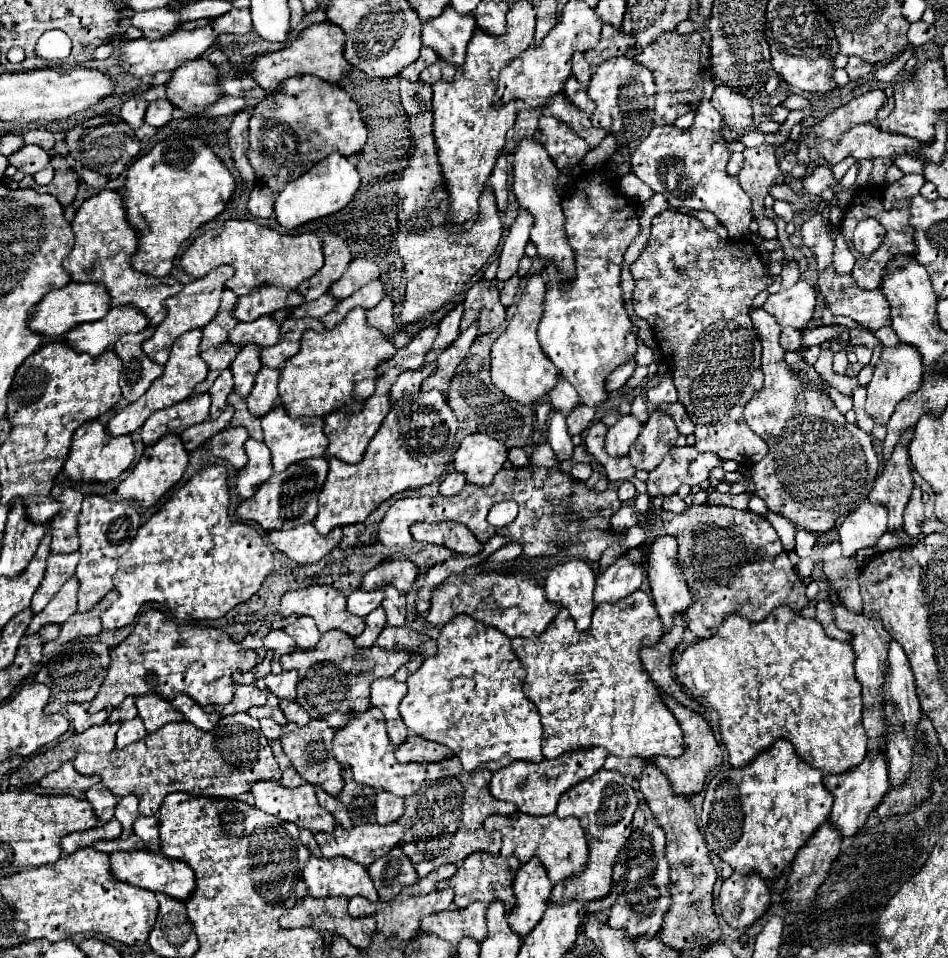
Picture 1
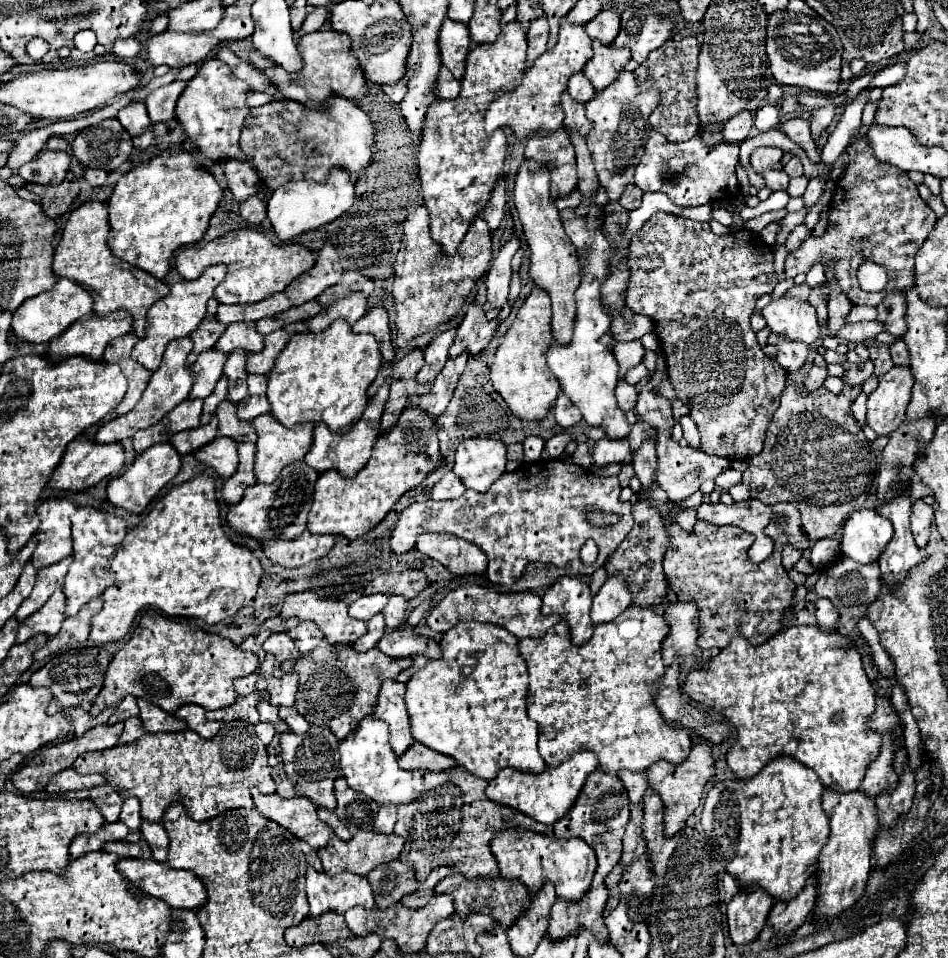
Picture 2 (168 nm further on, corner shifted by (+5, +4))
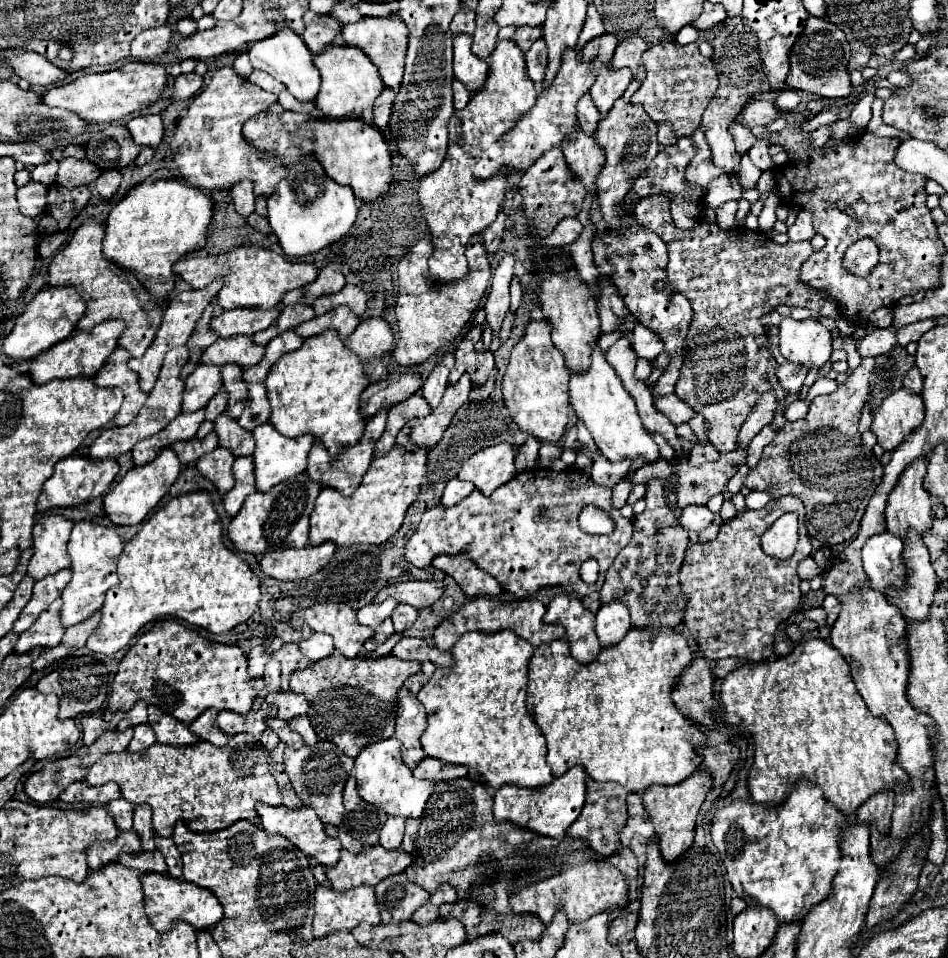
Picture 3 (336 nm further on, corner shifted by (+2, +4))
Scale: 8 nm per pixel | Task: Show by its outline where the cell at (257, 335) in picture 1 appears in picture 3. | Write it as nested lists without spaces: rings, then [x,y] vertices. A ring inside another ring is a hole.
[[[229,337],[229,339],[217,339],[209,349],[205,349],[201,363],[205,365],[227,365],[235,363],[239,367],[251,367],[257,365],[263,359],[265,347],[255,345],[249,337]]]

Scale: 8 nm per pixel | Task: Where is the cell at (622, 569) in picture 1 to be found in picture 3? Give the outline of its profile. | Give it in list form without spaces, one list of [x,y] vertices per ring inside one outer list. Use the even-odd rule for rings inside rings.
[[[613,601],[613,605],[601,605],[595,625],[601,647],[617,645],[627,635],[629,629],[631,629],[629,609],[621,605],[621,601]]]

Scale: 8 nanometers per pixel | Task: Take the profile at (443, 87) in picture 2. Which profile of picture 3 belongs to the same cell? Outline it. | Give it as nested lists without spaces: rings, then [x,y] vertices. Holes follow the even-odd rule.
[[[453,81],[453,99],[455,99],[455,109],[459,111],[459,109],[463,109],[467,103],[469,103],[469,99],[471,99],[471,93],[467,91],[467,87],[461,83],[461,81]]]

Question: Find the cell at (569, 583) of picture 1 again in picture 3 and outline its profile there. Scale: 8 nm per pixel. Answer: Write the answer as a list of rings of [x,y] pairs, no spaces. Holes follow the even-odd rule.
[[[557,595],[545,613],[545,623],[561,623],[567,631],[571,657],[583,665],[593,663],[601,645],[595,635],[595,615],[587,611],[575,595]]]

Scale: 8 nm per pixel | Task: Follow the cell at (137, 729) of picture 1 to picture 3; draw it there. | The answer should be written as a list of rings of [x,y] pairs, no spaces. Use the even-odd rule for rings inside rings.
[[[137,725],[133,731],[135,731],[135,735],[129,743],[129,751],[147,751],[157,741],[155,733],[149,725]]]

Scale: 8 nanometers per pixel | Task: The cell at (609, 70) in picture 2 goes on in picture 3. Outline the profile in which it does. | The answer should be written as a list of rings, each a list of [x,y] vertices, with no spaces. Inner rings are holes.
[[[593,63],[597,69],[597,79],[591,87],[591,99],[601,115],[607,115],[613,103],[625,93],[631,83],[629,69],[611,69],[601,63]]]

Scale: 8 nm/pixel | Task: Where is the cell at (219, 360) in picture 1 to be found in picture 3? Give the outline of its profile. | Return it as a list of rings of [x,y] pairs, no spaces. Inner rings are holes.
[[[199,365],[189,379],[185,379],[181,411],[205,409],[209,399],[221,391],[221,373],[215,365]]]

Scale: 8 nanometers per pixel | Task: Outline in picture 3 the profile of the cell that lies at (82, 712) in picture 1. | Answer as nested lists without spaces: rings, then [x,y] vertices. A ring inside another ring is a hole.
[[[97,715],[81,717],[81,727],[83,727],[83,743],[85,745],[93,745],[97,741],[97,737],[109,729],[109,725]]]

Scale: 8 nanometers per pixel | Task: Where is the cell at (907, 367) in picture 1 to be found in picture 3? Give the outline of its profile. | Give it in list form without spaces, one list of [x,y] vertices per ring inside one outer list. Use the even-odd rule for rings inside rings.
[[[899,389],[889,395],[881,409],[873,415],[873,435],[885,451],[895,451],[909,433],[913,433],[925,417],[923,401],[919,395]]]

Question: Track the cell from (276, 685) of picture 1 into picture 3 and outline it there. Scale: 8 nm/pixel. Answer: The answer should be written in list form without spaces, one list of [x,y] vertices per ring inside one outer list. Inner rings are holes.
[[[293,691],[275,693],[273,701],[277,705],[277,717],[285,719],[285,721],[289,721],[293,717],[299,717],[299,715],[305,715],[307,709],[309,709],[309,703],[307,703],[305,695],[297,695]]]

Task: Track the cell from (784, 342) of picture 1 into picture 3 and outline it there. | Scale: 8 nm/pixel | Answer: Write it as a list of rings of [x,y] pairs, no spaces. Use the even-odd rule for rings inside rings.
[[[779,365],[775,369],[775,375],[779,379],[779,383],[783,385],[783,389],[791,395],[797,395],[803,387],[803,381],[805,381],[805,375],[807,375],[807,369],[801,369],[799,365]]]

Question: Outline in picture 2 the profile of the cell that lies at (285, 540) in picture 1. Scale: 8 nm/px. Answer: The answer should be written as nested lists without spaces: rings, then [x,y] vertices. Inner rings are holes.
[[[310,531],[294,539],[268,539],[262,549],[268,559],[282,567],[300,567],[324,557],[334,545],[334,535],[314,535]]]

